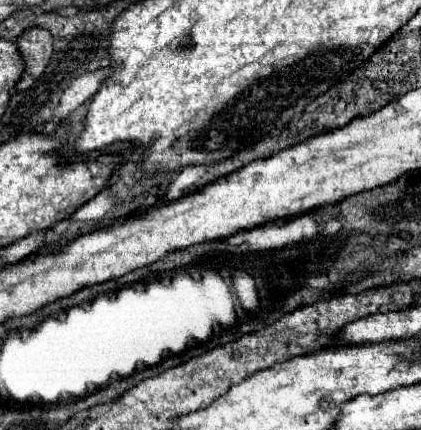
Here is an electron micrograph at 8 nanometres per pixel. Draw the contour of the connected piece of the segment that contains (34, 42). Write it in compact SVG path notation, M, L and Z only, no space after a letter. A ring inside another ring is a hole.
M29 27L19 35L17 49L23 55L25 73L39 79L53 53L53 37L43 27Z

